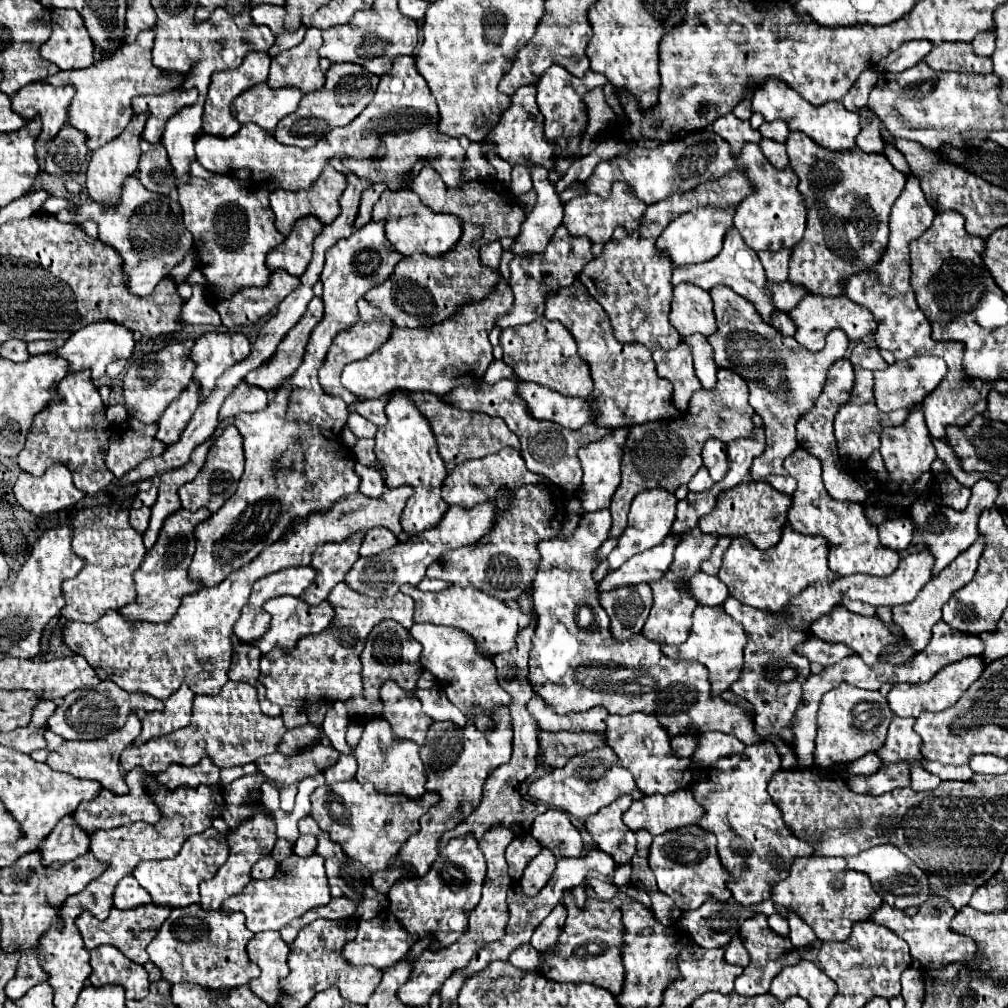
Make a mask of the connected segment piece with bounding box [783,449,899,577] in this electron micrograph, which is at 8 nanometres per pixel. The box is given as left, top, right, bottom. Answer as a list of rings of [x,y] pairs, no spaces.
[[[797,449],[793,455],[789,455],[783,463],[783,467],[789,471],[791,477],[797,479],[797,489],[793,493],[793,507],[789,511],[789,525],[803,533],[803,535],[821,535],[827,539],[829,543],[829,569],[837,575],[851,575],[851,573],[865,573],[865,575],[875,575],[875,577],[887,577],[891,575],[897,565],[899,565],[899,553],[891,551],[887,547],[883,547],[879,543],[877,537],[877,527],[873,527],[867,517],[865,517],[865,509],[859,503],[851,503],[851,501],[835,501],[829,497],[829,493],[825,491],[823,483],[821,483],[821,463],[819,459],[815,459],[813,455],[809,455],[803,449]]]

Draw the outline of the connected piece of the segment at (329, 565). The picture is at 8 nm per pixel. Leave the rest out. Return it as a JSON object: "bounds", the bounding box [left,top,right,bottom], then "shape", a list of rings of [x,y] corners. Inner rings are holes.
{"bounds":[303,533,363,605],"shape":[[[363,533],[343,541],[343,543],[325,543],[315,549],[311,567],[315,567],[317,577],[311,587],[303,593],[303,601],[309,605],[319,605],[327,599],[329,591],[343,581],[351,565],[359,559],[359,547],[363,541]]]}

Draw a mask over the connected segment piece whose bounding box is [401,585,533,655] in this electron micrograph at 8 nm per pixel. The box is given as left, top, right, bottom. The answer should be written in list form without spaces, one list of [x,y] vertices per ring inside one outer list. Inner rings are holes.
[[[401,587],[403,593],[411,595],[415,601],[415,623],[433,623],[433,625],[449,625],[465,631],[475,639],[475,645],[483,655],[495,655],[503,651],[511,651],[515,647],[515,635],[531,623],[531,615],[523,613],[517,605],[507,605],[475,587],[449,587],[439,593],[423,593],[417,587]]]

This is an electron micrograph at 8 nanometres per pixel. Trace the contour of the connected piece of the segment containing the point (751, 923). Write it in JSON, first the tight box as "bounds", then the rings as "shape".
{"bounds":[735,915,801,997],"shape":[[[757,915],[753,919],[747,919],[741,927],[741,937],[745,939],[745,947],[751,955],[751,965],[743,971],[741,977],[735,979],[735,991],[739,995],[747,995],[747,997],[753,997],[753,995],[763,995],[769,991],[769,985],[771,985],[771,979],[787,965],[795,965],[801,961],[799,957],[799,951],[791,945],[789,939],[783,939],[779,935],[775,935],[769,927],[767,927],[767,917],[763,915]]]}

